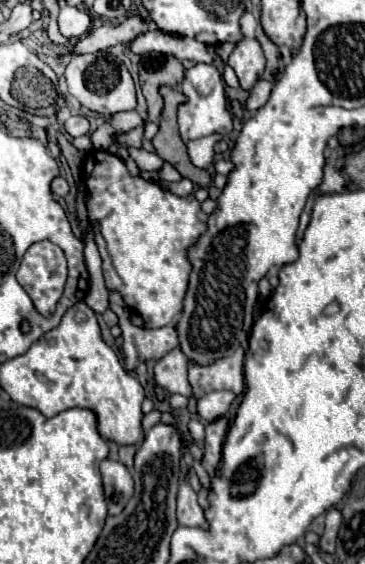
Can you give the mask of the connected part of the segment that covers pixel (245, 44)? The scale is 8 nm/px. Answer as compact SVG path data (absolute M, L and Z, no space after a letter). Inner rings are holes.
M243 38L237 42L227 64L235 70L241 88L251 90L265 68L265 56L257 38Z

